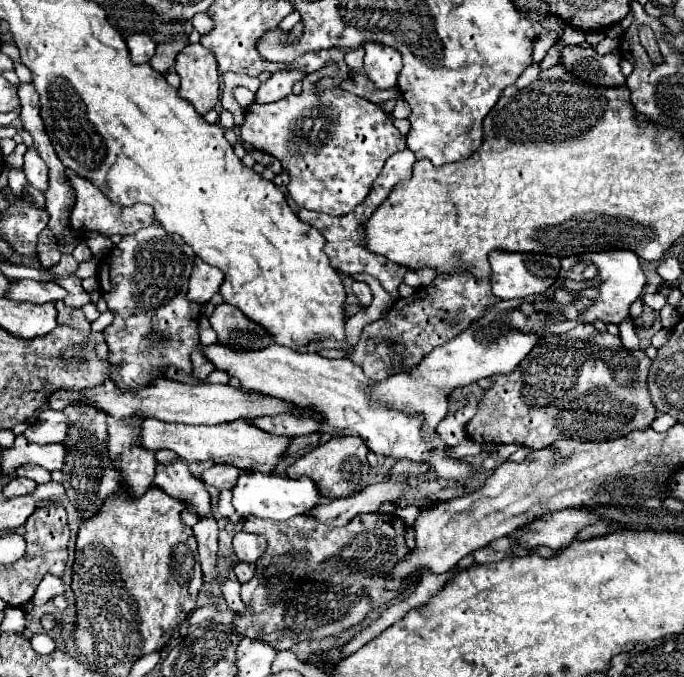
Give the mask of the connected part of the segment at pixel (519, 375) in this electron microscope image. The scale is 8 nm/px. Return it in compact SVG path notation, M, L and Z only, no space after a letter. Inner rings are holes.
M593 324L547 336L513 374L491 378L493 388L485 392L477 414L467 424L467 436L475 442L513 442L539 450L559 438L599 442L649 428L657 418L647 390L649 366L651 360L643 350L625 350L619 336L597 334Z

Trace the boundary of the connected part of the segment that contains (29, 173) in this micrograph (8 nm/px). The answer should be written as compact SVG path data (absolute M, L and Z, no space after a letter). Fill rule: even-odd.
M35 146L27 148L27 152L25 152L23 172L25 172L29 184L33 184L41 192L45 192L45 188L47 188L47 166L45 166L43 158L37 154Z

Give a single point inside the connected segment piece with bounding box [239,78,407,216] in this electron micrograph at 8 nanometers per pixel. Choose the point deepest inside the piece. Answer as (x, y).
(334, 147)

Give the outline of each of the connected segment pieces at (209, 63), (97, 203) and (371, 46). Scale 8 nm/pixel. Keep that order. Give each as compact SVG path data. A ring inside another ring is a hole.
M187 44L175 62L175 70L181 76L179 96L189 100L199 114L211 110L219 100L219 72L217 58L201 44Z
M69 168L65 172L69 174L69 182L71 182L73 190L75 190L75 206L71 210L69 220L71 220L71 226L73 226L73 230L77 234L83 234L87 230L93 230L93 232L99 232L103 236L111 236L111 234L127 236L127 234L135 234L137 230L145 228L145 226L149 226L153 222L153 208L151 206L147 206L147 204L135 204L135 206L129 206L129 208L115 206L91 182L87 182L85 178L79 178Z
M367 42L365 46L365 74L377 88L393 88L403 68L401 54L389 46Z

